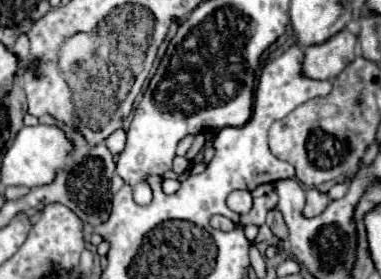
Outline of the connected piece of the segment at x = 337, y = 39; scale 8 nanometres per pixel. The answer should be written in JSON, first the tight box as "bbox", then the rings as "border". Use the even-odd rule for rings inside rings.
{"bbox":[303,31,355,79],"border":[[[349,31],[335,33],[321,45],[309,45],[303,49],[303,75],[311,79],[333,79],[355,59],[355,35]]]}

